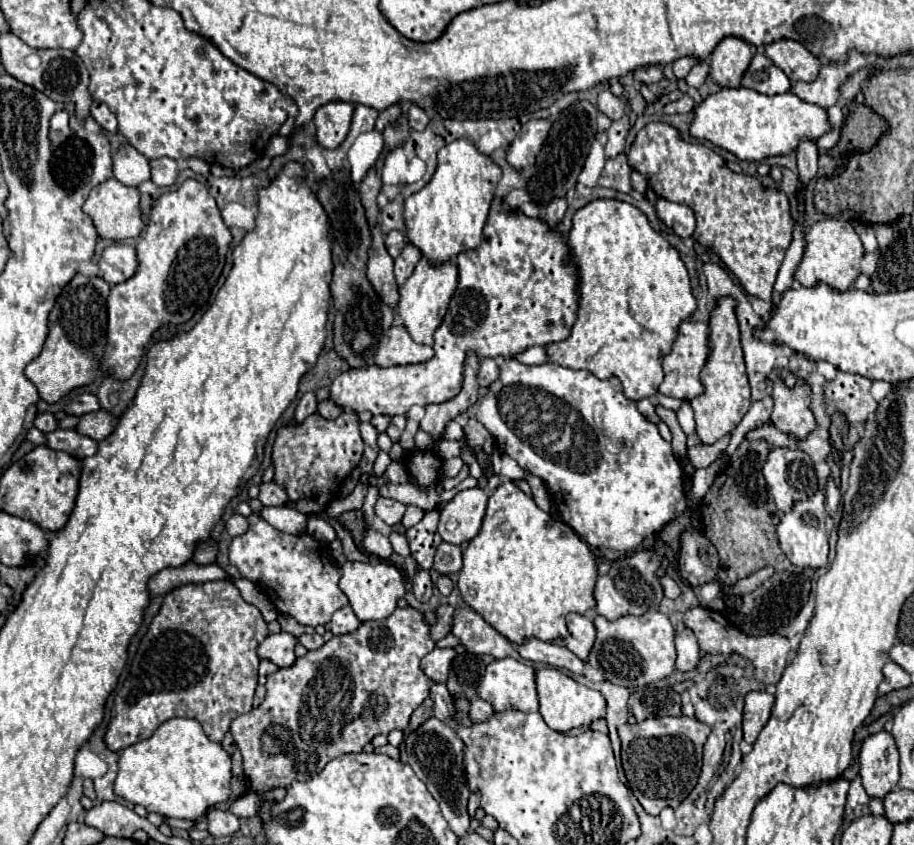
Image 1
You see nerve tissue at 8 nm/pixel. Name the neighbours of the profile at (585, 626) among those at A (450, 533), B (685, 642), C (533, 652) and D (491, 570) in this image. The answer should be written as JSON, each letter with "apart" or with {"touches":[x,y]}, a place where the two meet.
{"A":"apart","B":"apart","C":{"touches":[574,653]},"D":{"touches":[565,620]}}

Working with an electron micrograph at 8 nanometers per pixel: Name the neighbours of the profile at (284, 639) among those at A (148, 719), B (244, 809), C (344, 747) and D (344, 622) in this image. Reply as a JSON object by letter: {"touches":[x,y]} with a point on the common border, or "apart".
{"A":{"touches":[258,644]},"B":"apart","C":{"touches":[288,665]},"D":"apart"}

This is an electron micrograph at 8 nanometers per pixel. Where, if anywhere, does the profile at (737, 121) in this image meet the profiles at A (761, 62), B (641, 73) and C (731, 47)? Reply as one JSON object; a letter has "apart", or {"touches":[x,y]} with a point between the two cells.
{"A":{"touches":[764,93]},"B":"apart","C":{"touches":[731,87]}}

